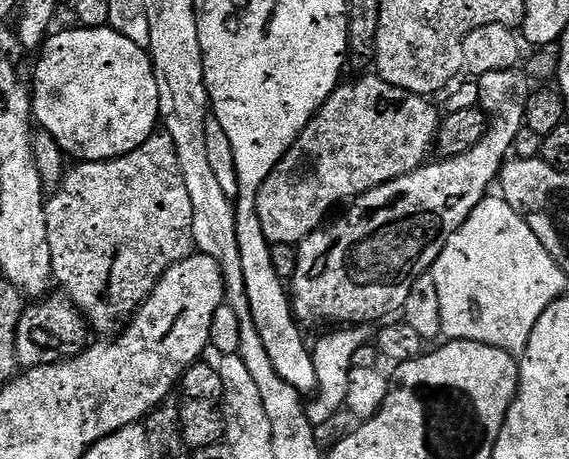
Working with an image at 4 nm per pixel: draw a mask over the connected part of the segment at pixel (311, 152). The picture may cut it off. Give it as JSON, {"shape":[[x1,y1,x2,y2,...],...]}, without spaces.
{"shape":[[366,73,356,79,355,83,343,82,326,98,317,115,294,138,294,143,284,153,276,169,268,173,268,181,260,185,256,213,260,213,260,225,270,244,301,245,327,222,326,214,341,199,353,200,365,191,412,173,427,162,426,154,430,147,432,151,435,146,440,122,440,114,430,104,433,102,425,95,388,85,388,81,384,81,377,73]]}

